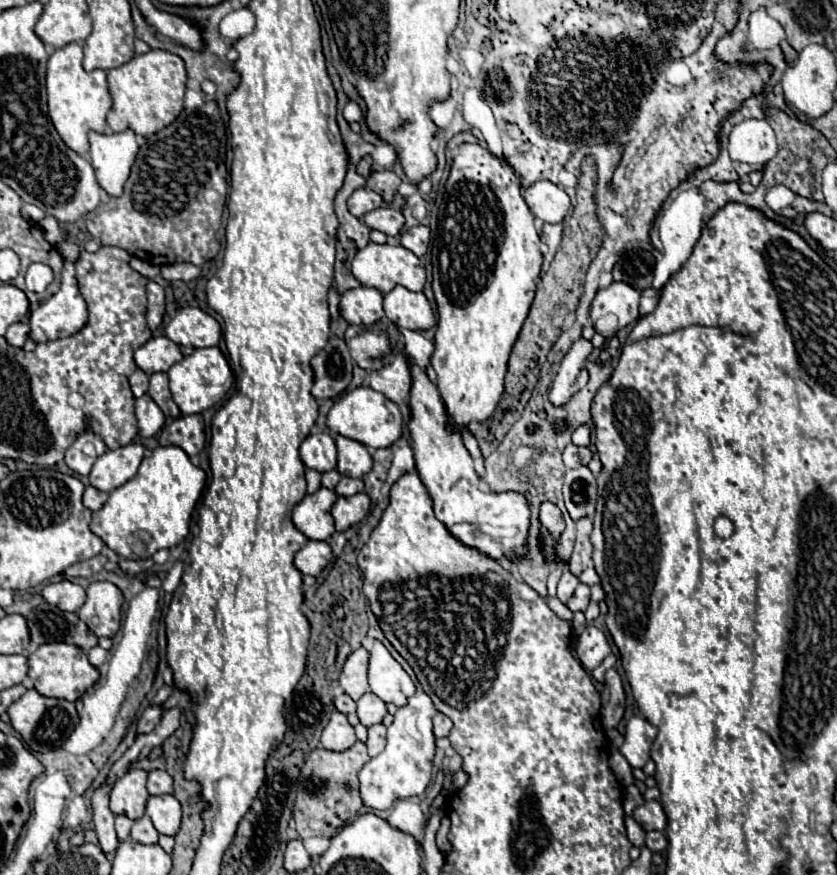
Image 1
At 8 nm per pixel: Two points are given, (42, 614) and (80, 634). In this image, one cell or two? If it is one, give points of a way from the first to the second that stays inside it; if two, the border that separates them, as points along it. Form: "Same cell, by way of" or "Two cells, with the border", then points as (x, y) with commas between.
Same cell, by way of (60, 632)

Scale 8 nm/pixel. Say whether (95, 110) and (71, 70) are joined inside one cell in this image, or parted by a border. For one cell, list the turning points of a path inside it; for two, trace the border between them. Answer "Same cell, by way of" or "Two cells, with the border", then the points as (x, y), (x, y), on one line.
Same cell, by way of (90, 107)

